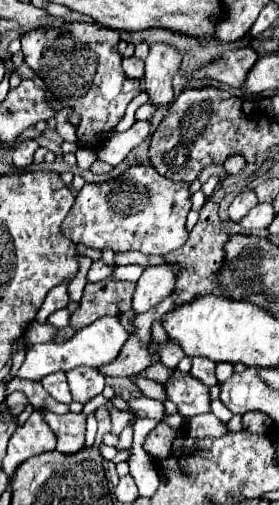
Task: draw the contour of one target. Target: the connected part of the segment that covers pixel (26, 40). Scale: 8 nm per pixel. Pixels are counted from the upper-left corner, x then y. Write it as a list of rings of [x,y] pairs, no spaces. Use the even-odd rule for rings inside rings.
[[[69,23],[63,29],[35,29],[21,35],[21,51],[25,63],[45,83],[47,93],[59,99],[63,105],[75,109],[81,115],[77,127],[77,143],[81,147],[99,151],[105,137],[123,119],[129,101],[137,95],[137,81],[129,81],[121,69],[121,55],[117,51],[119,33],[101,25]],[[125,83],[131,83],[131,91],[125,93]]]

